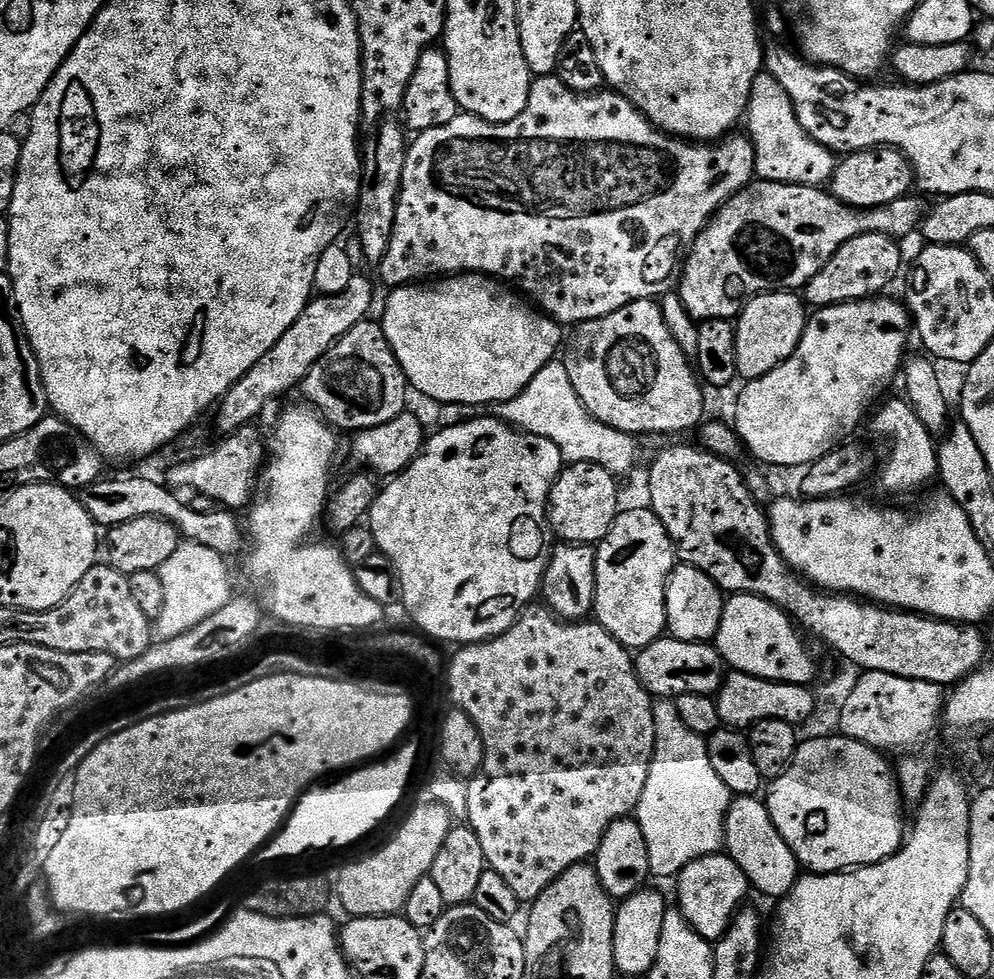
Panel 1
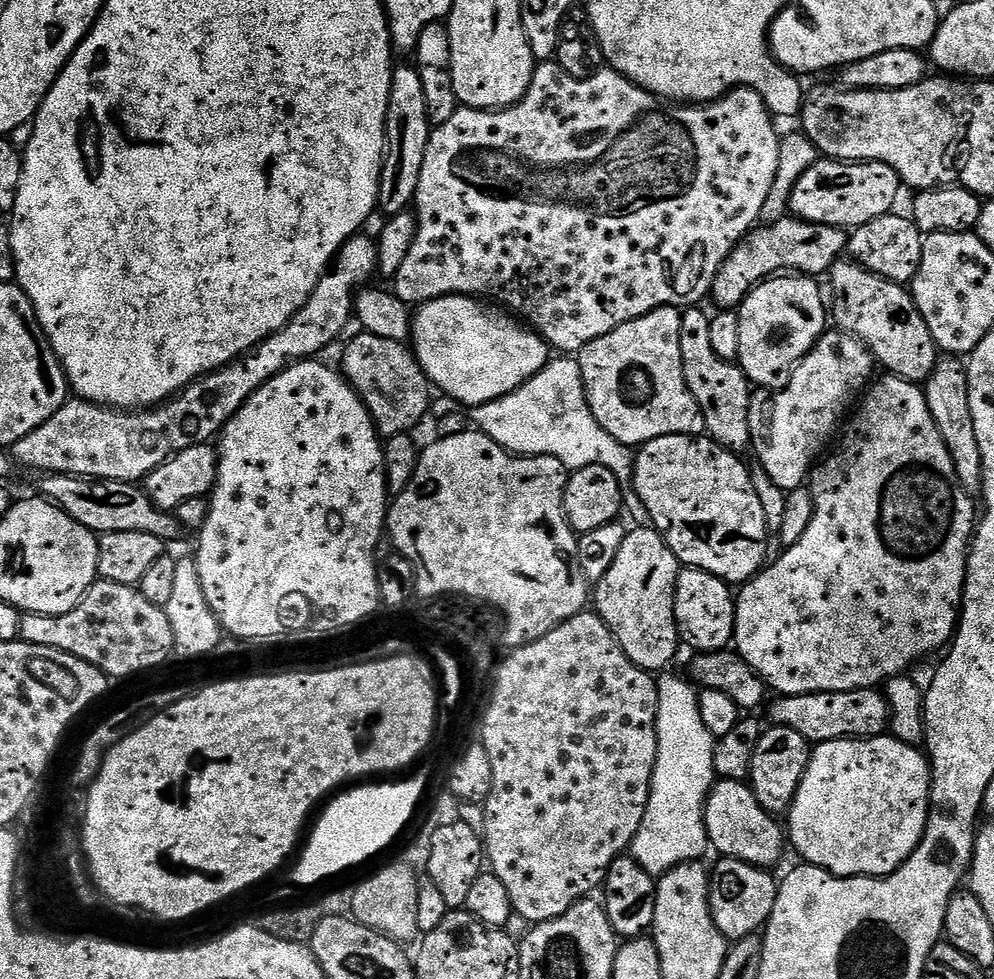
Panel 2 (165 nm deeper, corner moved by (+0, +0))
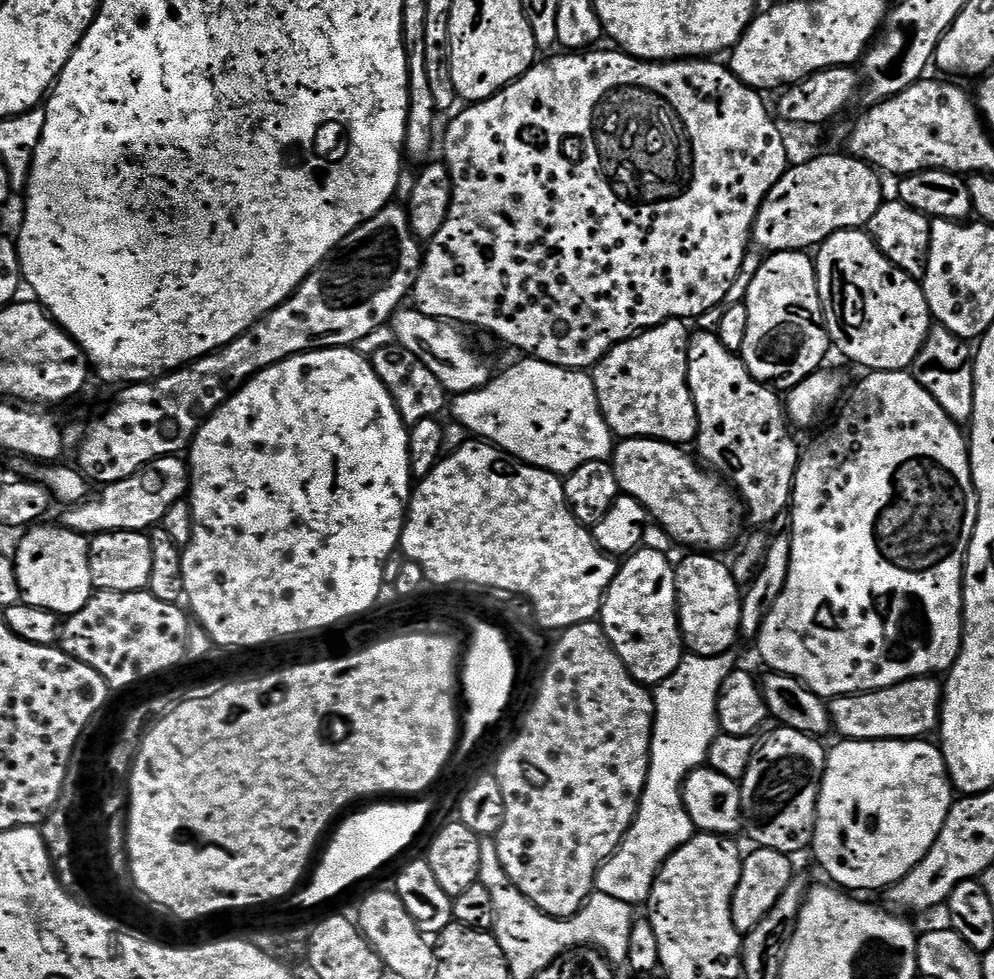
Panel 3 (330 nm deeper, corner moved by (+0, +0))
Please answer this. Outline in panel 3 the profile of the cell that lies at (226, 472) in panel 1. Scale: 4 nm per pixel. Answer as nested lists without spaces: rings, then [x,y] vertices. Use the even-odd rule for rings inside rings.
[[[179,455],[163,456],[150,462],[130,478],[105,484],[100,493],[89,495],[83,502],[63,509],[63,527],[93,537],[99,532],[148,532],[163,525],[166,510],[174,502],[185,499],[190,492],[190,473],[187,463]]]

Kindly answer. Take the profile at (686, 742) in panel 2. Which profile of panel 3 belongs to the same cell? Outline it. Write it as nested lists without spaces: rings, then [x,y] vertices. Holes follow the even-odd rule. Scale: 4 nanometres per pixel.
[[[685,655],[678,670],[670,674],[662,683],[655,685],[656,721],[652,727],[652,749],[650,750],[650,766],[644,792],[640,795],[640,805],[636,811],[630,830],[624,835],[624,841],[618,850],[598,870],[595,891],[610,894],[610,898],[618,898],[618,902],[626,902],[633,906],[643,905],[652,893],[656,881],[656,873],[667,860],[694,835],[692,819],[684,805],[684,783],[696,768],[705,767],[708,751],[714,738],[720,732],[720,723],[716,721],[718,694],[722,682],[737,667],[735,655],[694,656]]]

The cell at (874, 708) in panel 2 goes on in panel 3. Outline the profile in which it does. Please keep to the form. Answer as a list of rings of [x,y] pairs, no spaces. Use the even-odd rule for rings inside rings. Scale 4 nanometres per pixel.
[[[919,676],[882,690],[835,696],[828,704],[828,712],[832,716],[832,728],[840,731],[839,735],[846,740],[919,740],[937,731],[942,701],[941,681],[932,676]]]

